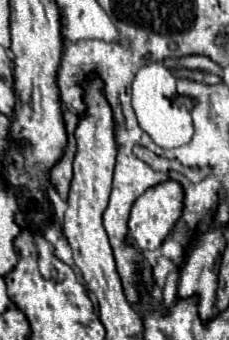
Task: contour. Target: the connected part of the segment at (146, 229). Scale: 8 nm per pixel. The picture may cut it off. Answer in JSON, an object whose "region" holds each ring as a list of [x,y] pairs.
{"region":[[[165,180],[165,182],[157,184],[157,186],[151,186],[133,204],[131,218],[129,218],[129,238],[135,238],[141,250],[161,248],[163,240],[169,236],[175,222],[181,218],[183,198],[185,198],[183,186],[179,182],[175,182],[175,180]]]}

